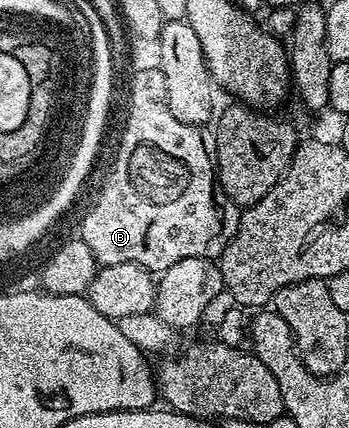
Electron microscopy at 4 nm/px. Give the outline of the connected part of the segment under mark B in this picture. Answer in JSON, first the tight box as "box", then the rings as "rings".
{"box":[82,66,241,274],"rings":[[[157,66],[138,69],[133,78],[133,87],[134,96],[132,96],[131,101],[130,125],[127,127],[126,139],[123,140],[123,148],[119,154],[118,165],[115,167],[114,175],[111,176],[109,183],[107,183],[106,191],[103,191],[102,200],[99,200],[99,206],[88,217],[86,235],[82,240],[85,242],[85,246],[89,246],[89,250],[93,250],[93,258],[96,265],[133,262],[134,264],[140,264],[140,266],[146,268],[152,274],[163,273],[166,268],[173,266],[173,262],[181,262],[181,258],[215,260],[225,250],[225,246],[229,241],[235,237],[241,208],[233,203],[223,191],[220,191],[217,142],[215,141],[214,131],[202,124],[186,124],[185,122],[177,122],[177,118],[173,118],[173,110],[169,110],[169,98],[165,94],[165,74],[161,74],[161,70]]]}

